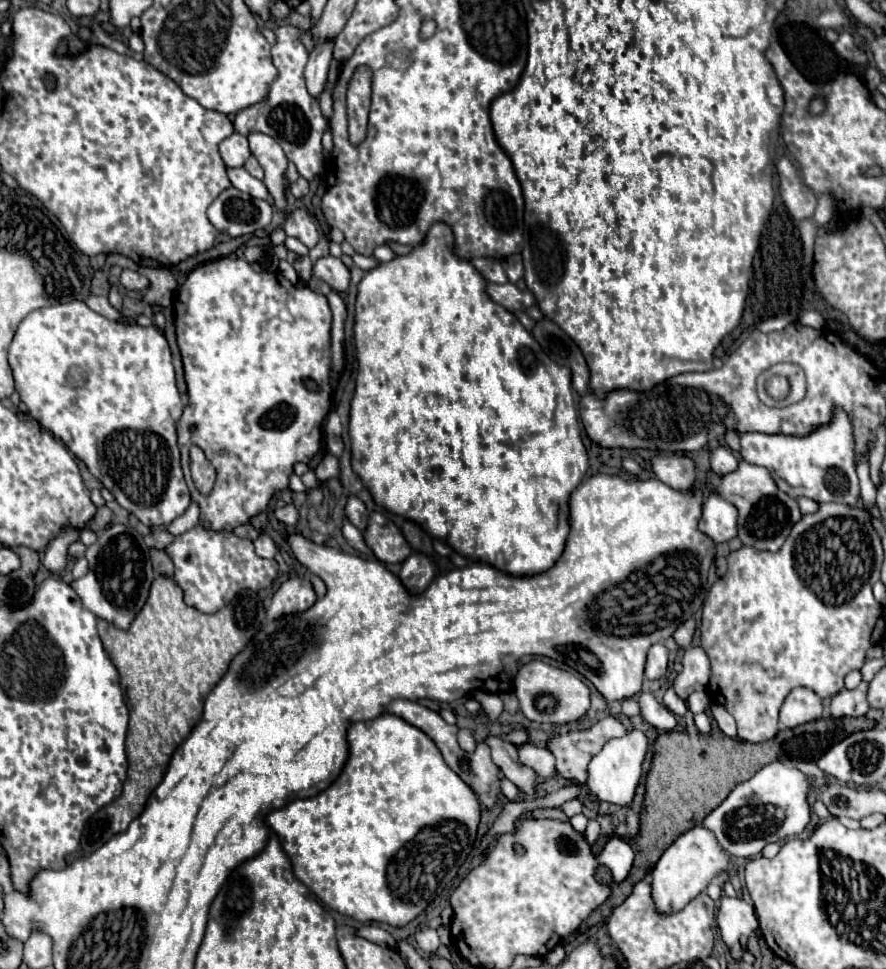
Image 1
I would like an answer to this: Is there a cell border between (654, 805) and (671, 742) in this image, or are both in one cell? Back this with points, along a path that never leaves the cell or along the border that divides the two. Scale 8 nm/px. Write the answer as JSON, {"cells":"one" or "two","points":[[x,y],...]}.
{"cells":"one","points":[[674,776]]}

